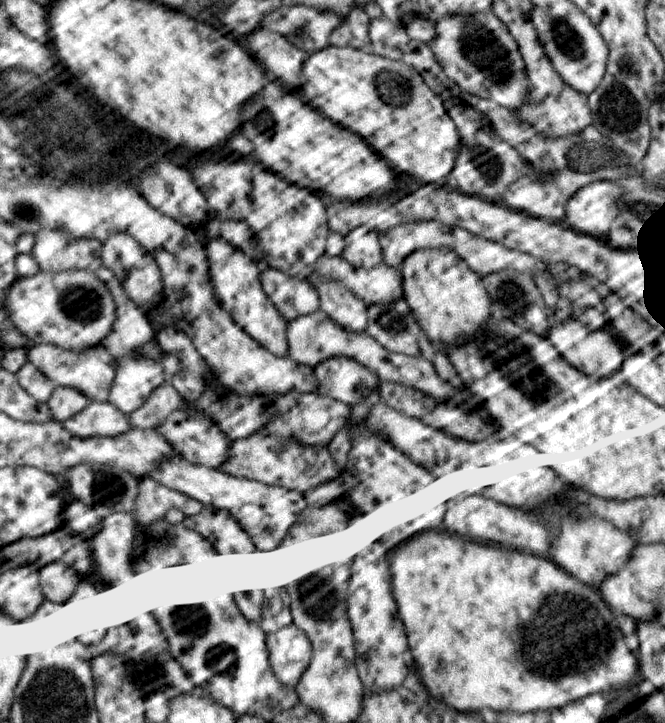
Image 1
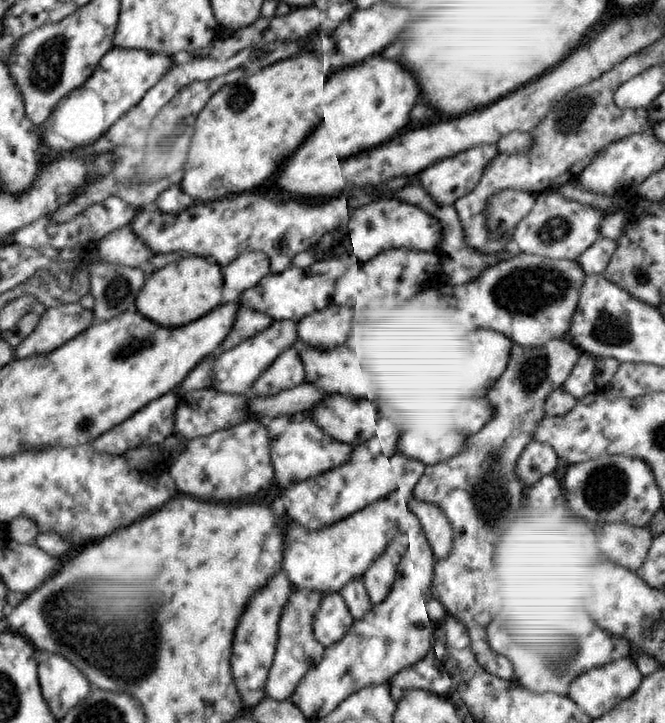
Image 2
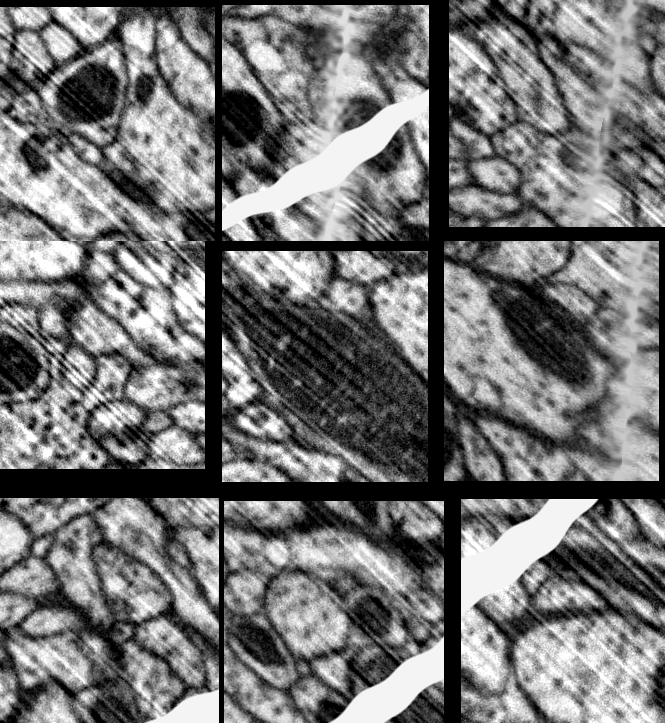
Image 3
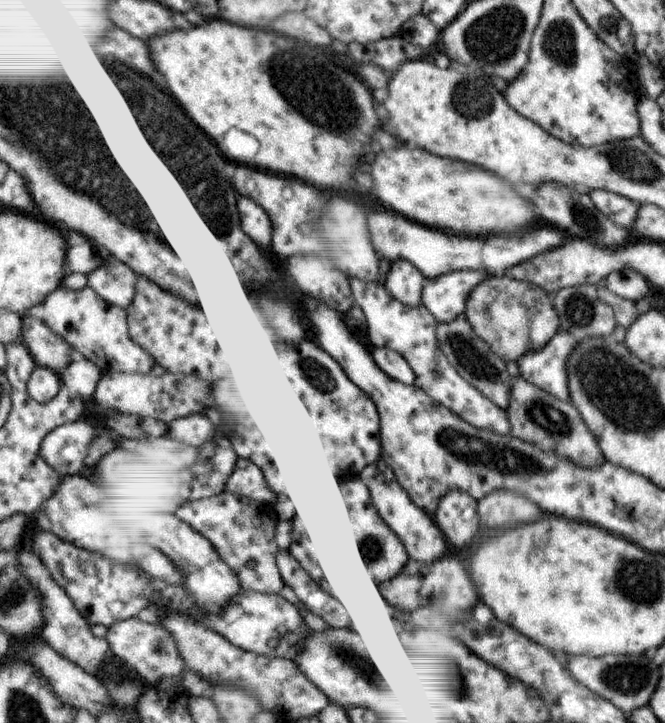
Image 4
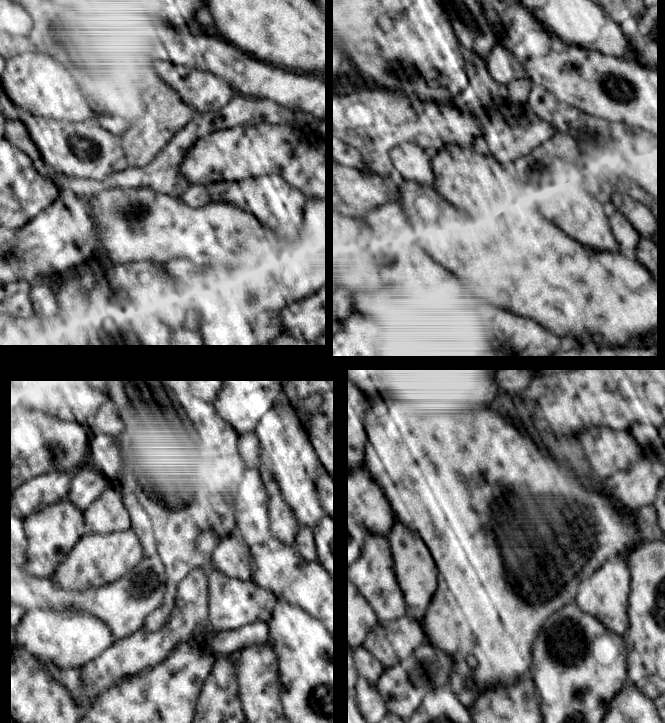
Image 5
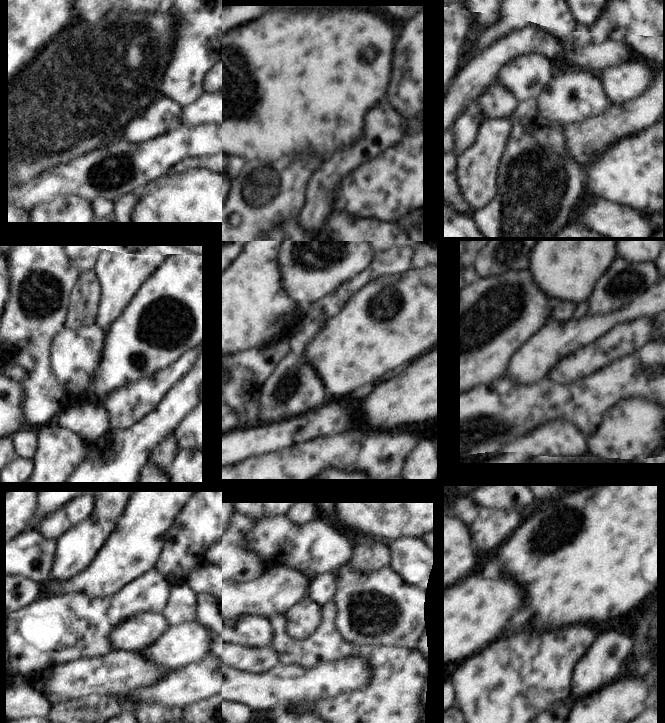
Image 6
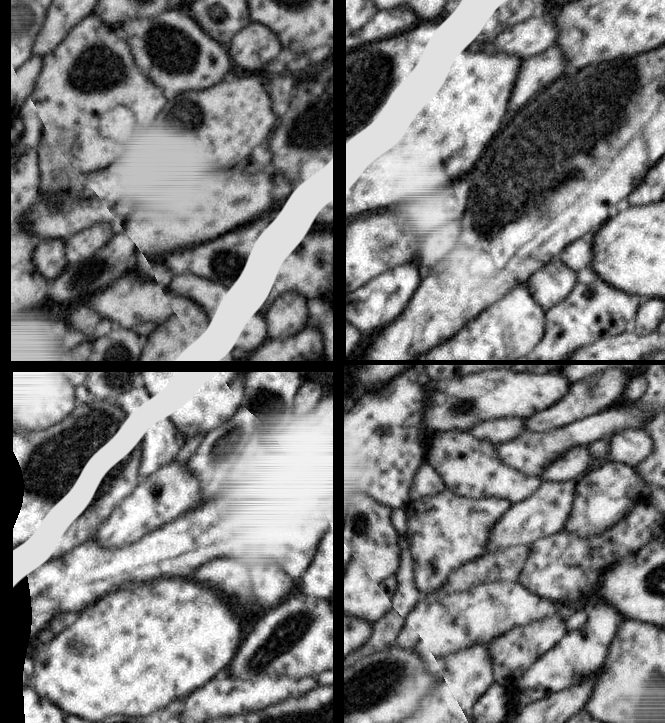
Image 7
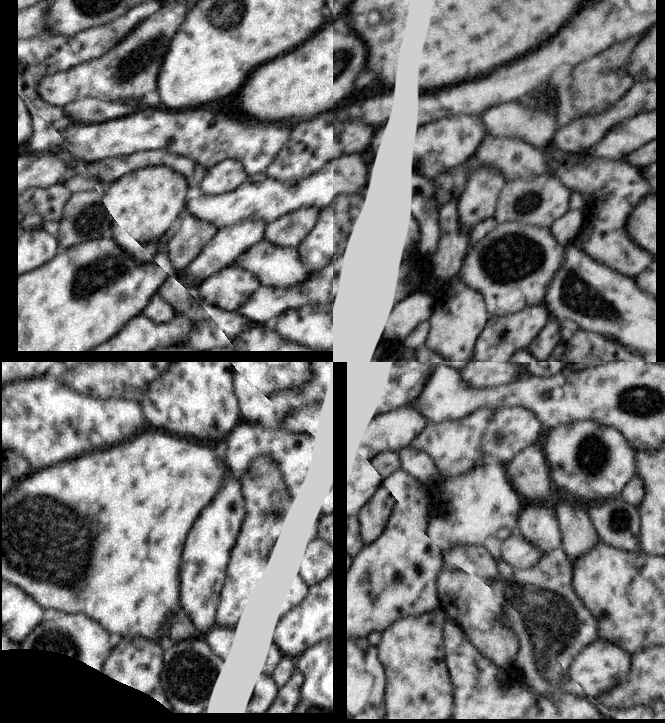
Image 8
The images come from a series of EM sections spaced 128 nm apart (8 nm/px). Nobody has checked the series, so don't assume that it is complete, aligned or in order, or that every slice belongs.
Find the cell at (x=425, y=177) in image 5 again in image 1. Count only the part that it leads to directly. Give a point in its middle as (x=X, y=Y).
(x=361, y=248)

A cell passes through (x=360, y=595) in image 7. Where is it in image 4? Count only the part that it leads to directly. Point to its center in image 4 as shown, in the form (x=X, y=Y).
(x=374, y=552)

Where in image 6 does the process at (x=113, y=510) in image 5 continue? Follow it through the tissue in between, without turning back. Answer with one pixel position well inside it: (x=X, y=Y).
(x=527, y=78)

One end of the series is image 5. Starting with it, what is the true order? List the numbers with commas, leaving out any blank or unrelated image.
5, 2, 8, 1, 6, 3, 4, 7

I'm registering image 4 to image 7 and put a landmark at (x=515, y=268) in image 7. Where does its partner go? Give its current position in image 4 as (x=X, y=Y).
(x=154, y=271)

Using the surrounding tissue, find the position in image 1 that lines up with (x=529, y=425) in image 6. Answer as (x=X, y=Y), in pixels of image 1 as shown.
(x=494, y=509)

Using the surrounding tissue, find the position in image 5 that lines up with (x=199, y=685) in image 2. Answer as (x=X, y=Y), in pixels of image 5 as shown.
(x=469, y=601)

